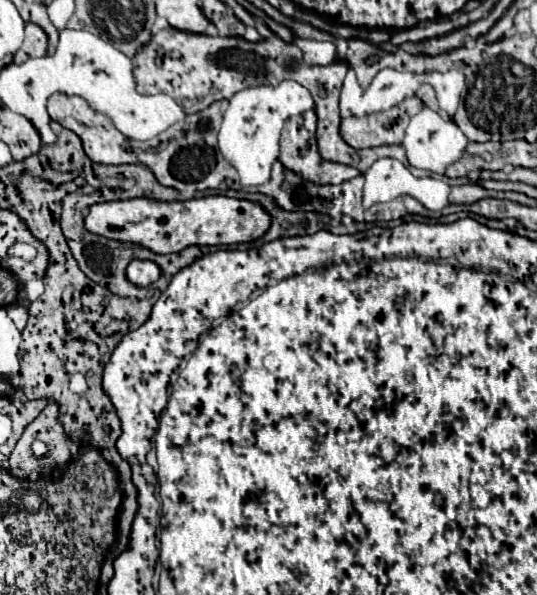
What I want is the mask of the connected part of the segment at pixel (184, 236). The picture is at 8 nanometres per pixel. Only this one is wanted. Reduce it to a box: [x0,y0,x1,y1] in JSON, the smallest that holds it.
[85,195,269,253]

